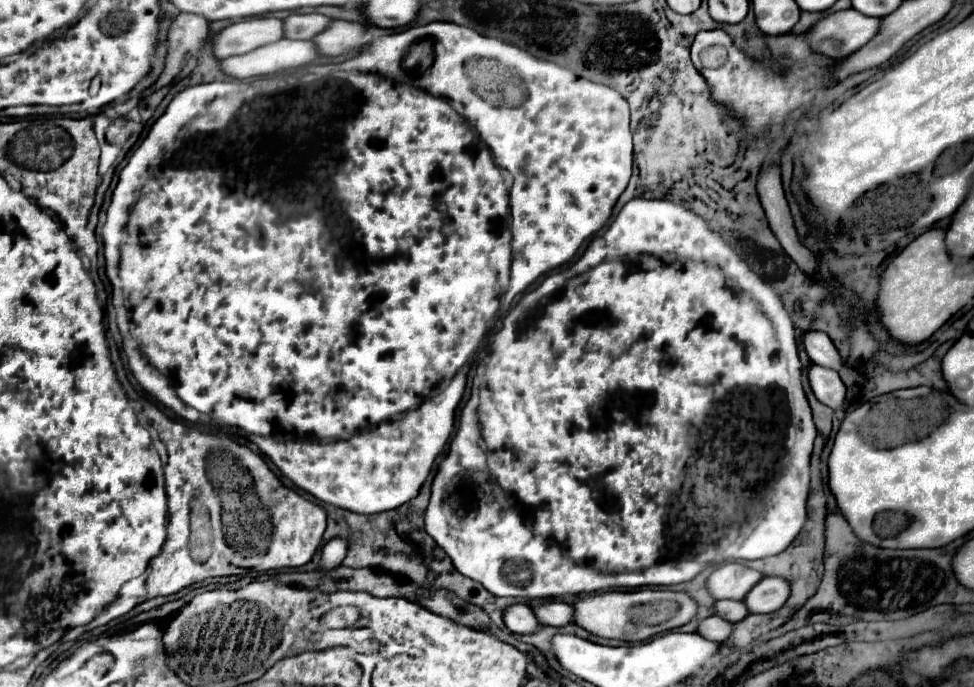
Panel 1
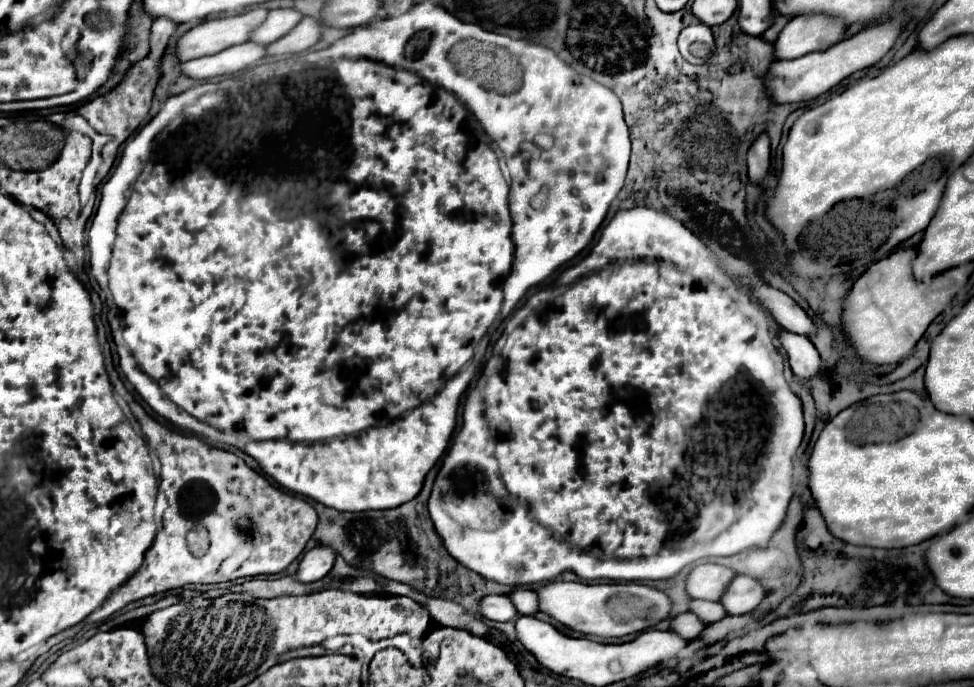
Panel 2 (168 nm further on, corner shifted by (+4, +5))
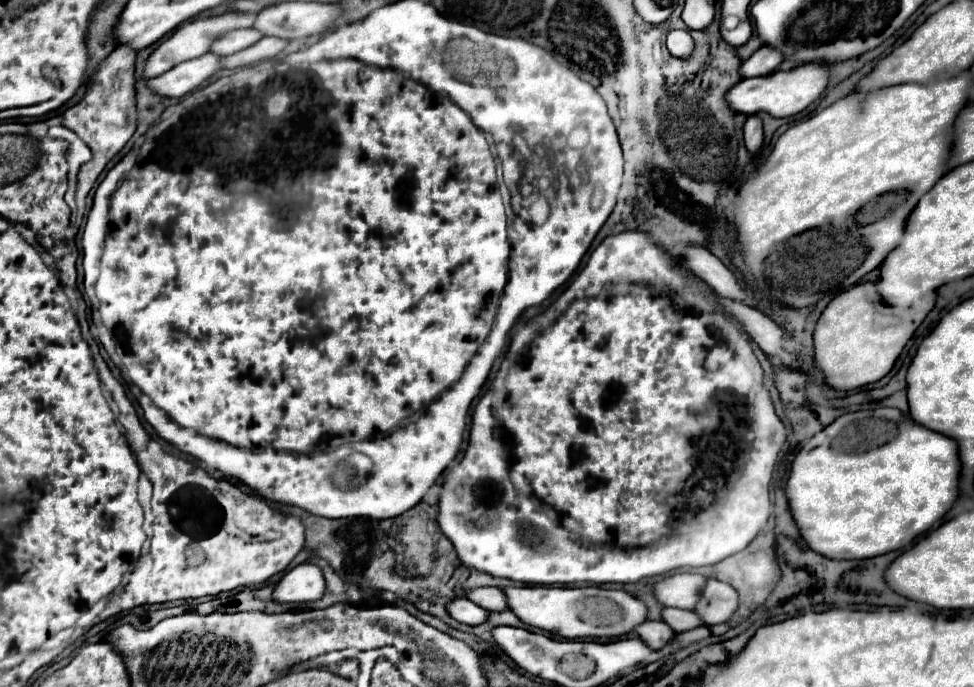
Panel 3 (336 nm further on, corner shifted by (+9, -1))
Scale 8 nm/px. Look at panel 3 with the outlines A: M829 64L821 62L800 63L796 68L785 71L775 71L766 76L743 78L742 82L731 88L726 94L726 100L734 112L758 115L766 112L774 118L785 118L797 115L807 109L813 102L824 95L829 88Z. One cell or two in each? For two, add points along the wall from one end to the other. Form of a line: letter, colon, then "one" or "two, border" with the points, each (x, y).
A: one

